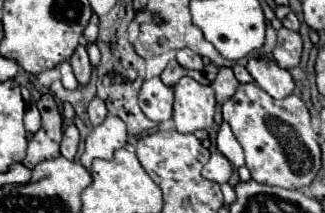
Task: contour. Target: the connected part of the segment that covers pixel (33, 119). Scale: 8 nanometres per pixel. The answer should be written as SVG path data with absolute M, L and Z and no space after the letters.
M32 101L30 111L26 111L26 115L24 115L24 127L26 127L26 131L30 131L30 133L36 133L36 131L40 129L40 113L38 113L38 109L34 107L34 101Z

